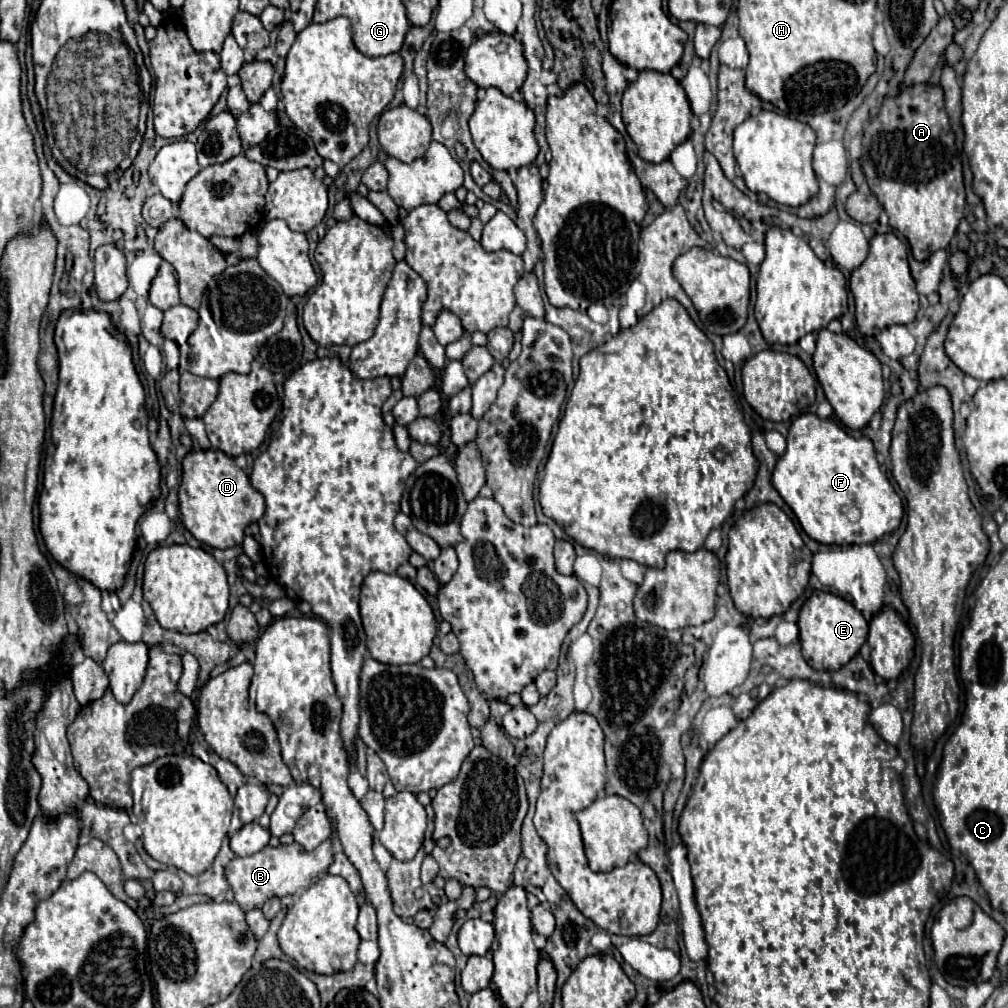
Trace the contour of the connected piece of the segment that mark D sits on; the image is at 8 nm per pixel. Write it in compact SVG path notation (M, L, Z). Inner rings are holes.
M200 450L186 454L182 462L182 484L178 490L182 522L186 530L206 546L234 548L242 546L244 530L250 522L264 516L264 496L256 492L232 456L220 450Z

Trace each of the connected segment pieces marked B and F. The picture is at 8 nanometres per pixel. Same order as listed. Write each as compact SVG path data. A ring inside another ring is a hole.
M324 840L316 850L306 852L300 848L300 844L280 844L280 846L264 846L260 852L244 858L232 858L228 862L228 868L224 868L224 876L234 888L234 900L236 904L248 912L254 908L262 908L262 904L270 898L282 898L286 894L296 894L298 890L304 890L312 886L314 878L324 874L328 866L334 860L334 844L332 840Z
M806 412L792 420L786 440L788 440L788 446L786 446L786 452L778 456L776 468L772 472L772 484L780 492L784 502L792 508L800 526L812 540L822 544L838 544L838 546L872 544L882 540L884 534L900 526L900 520L904 516L902 498L892 488L888 476L880 470L874 444L868 436L852 438L830 418L820 420L816 414ZM852 512L858 512L858 516L852 518Z

